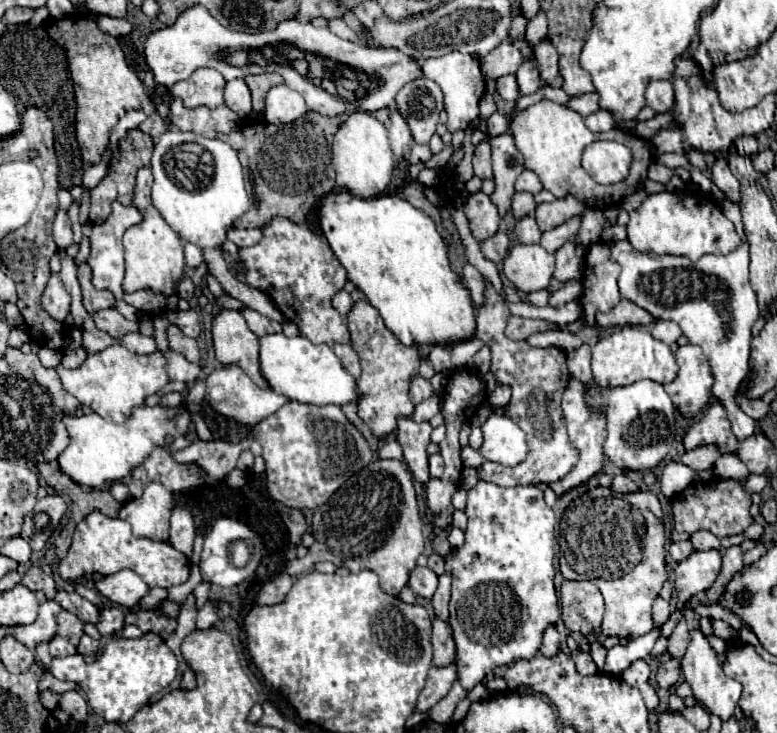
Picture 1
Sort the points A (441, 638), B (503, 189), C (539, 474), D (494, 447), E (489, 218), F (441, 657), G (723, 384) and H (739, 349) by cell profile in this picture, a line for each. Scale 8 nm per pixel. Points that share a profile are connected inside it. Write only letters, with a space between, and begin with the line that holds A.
A F
B
C
D
E
G H

